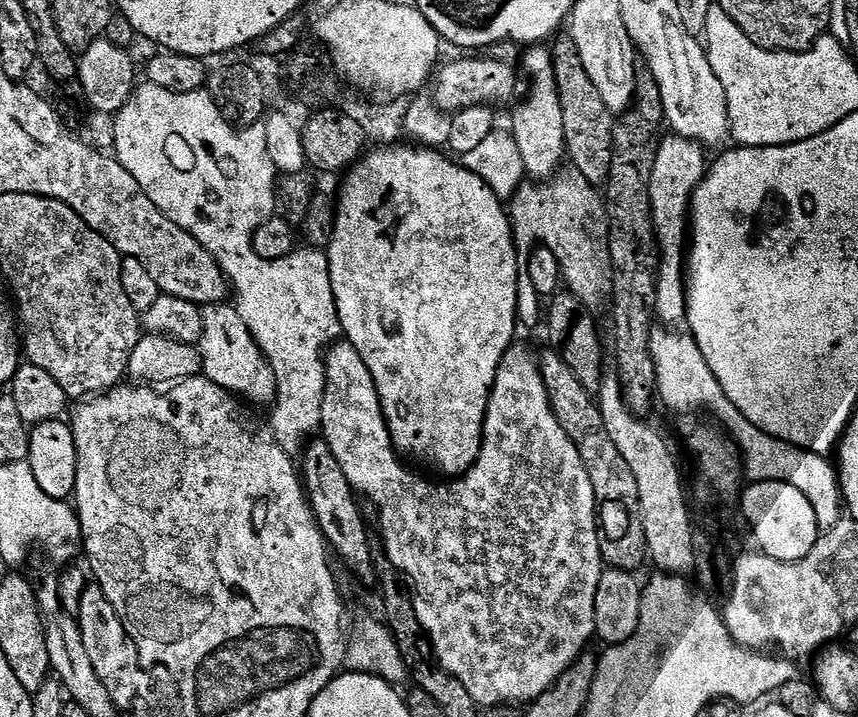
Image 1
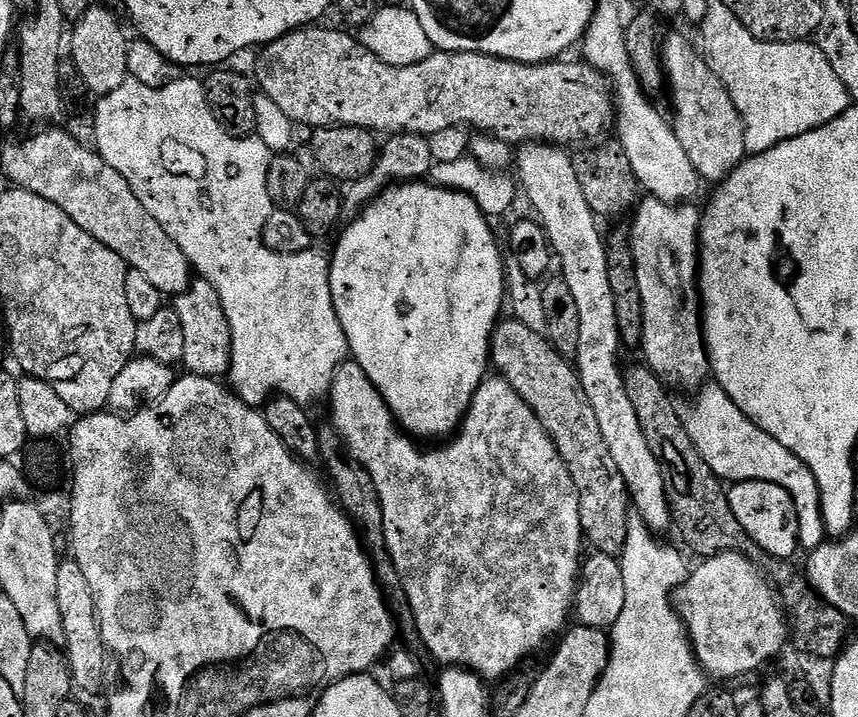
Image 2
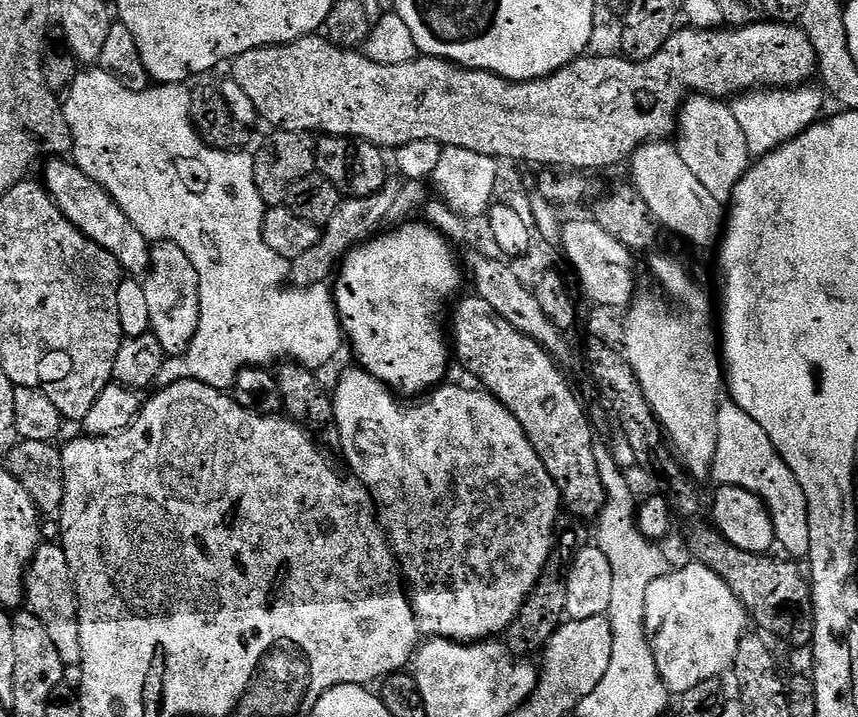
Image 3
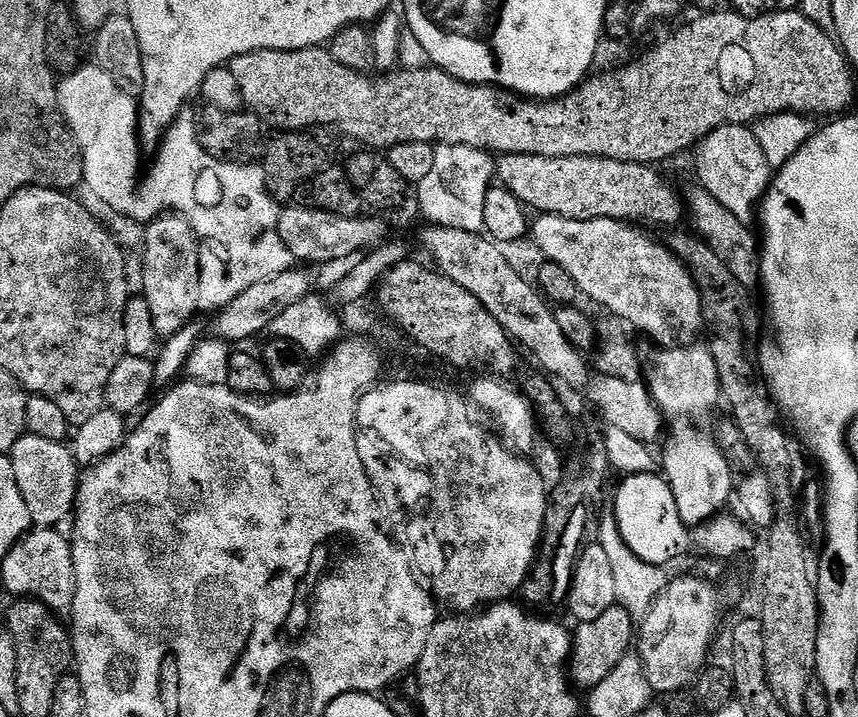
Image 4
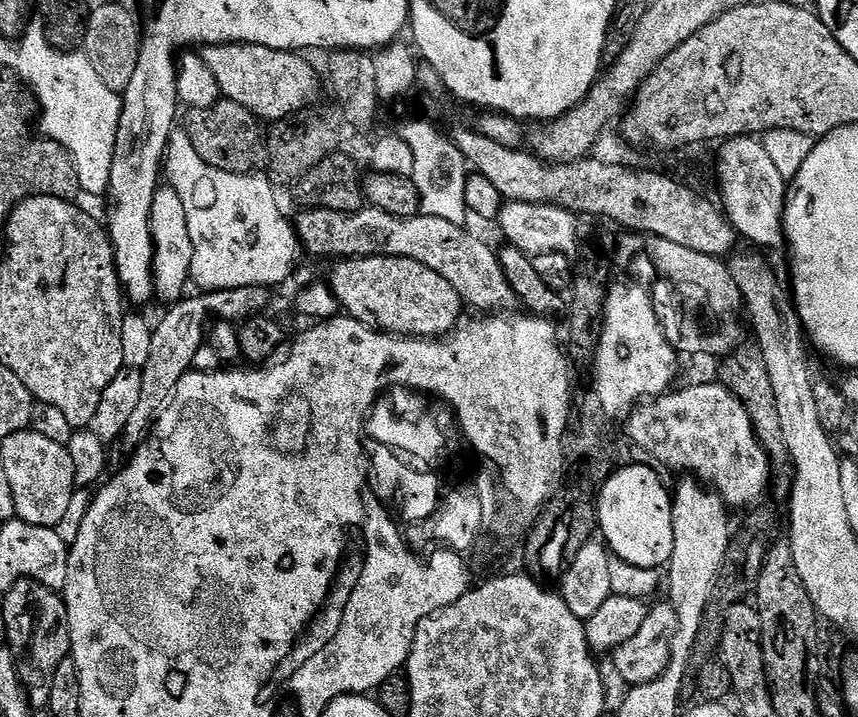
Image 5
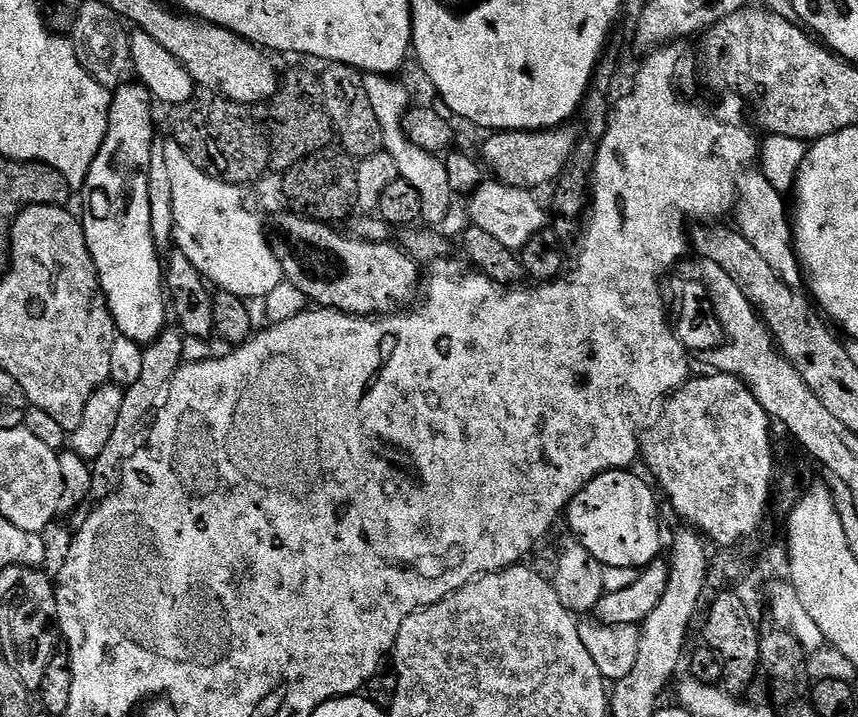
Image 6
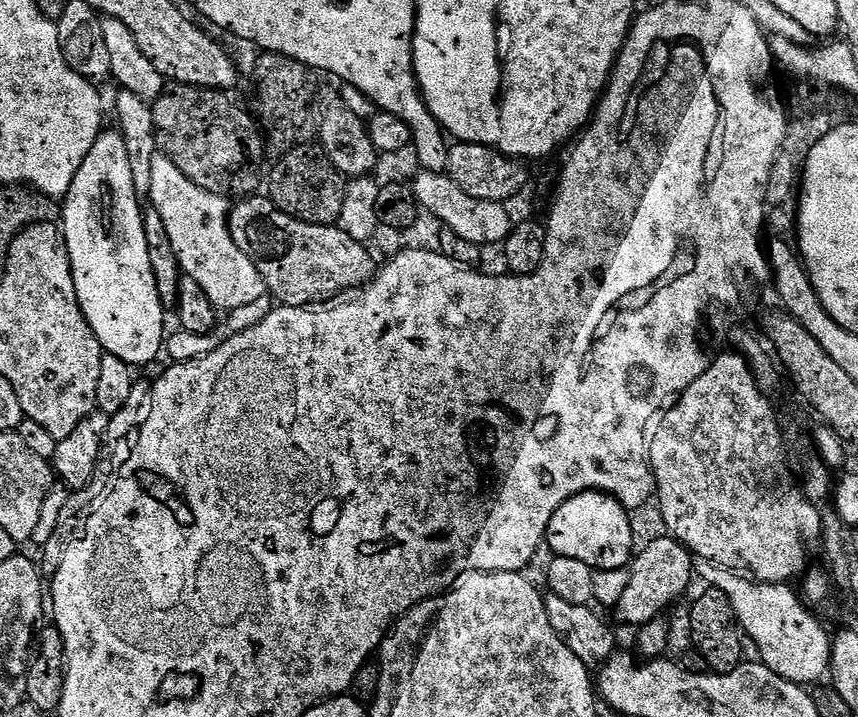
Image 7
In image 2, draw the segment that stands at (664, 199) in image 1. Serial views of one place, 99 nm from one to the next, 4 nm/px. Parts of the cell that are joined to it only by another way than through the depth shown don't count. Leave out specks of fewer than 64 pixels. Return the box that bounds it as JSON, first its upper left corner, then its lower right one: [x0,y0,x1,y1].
[630,195,710,390]

